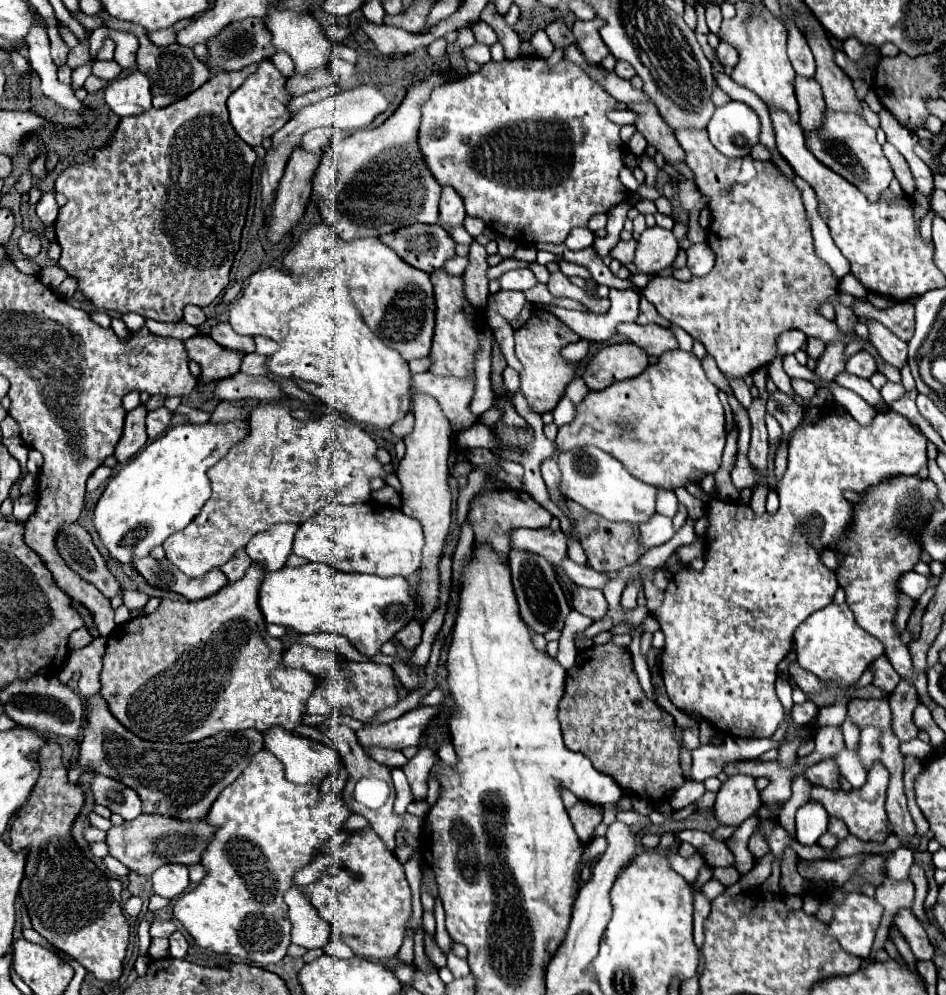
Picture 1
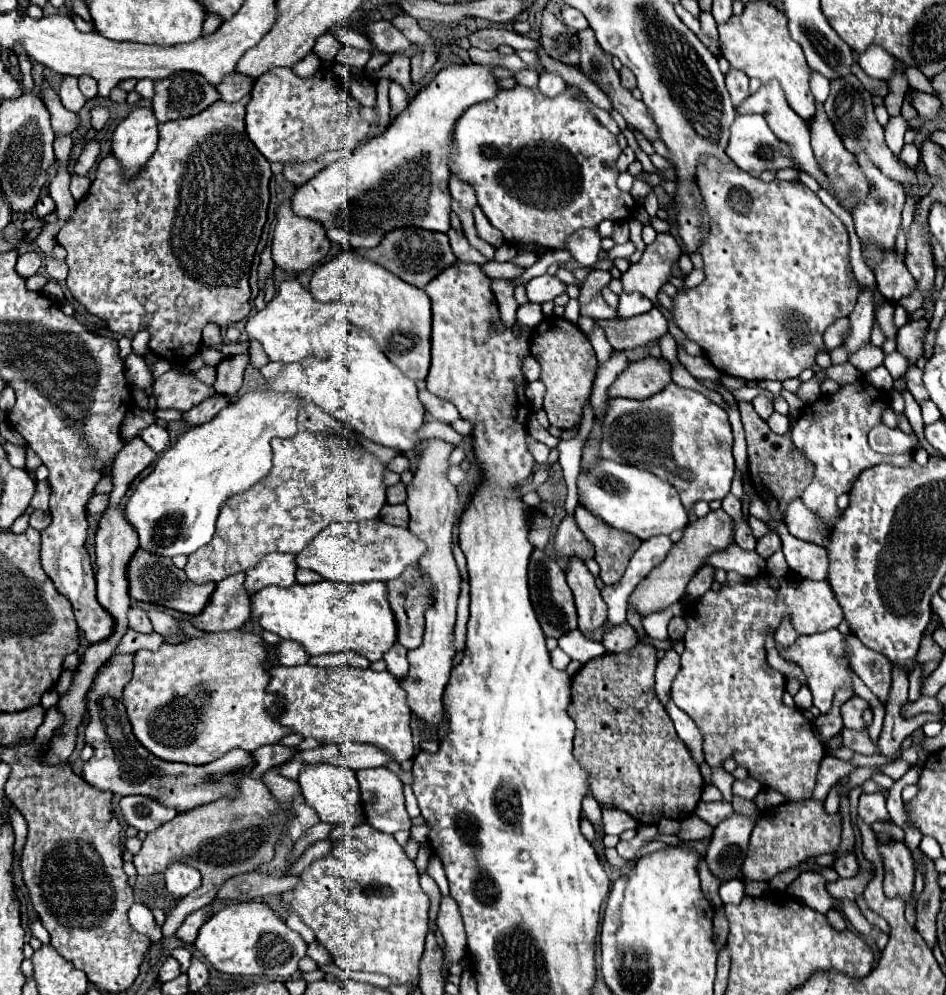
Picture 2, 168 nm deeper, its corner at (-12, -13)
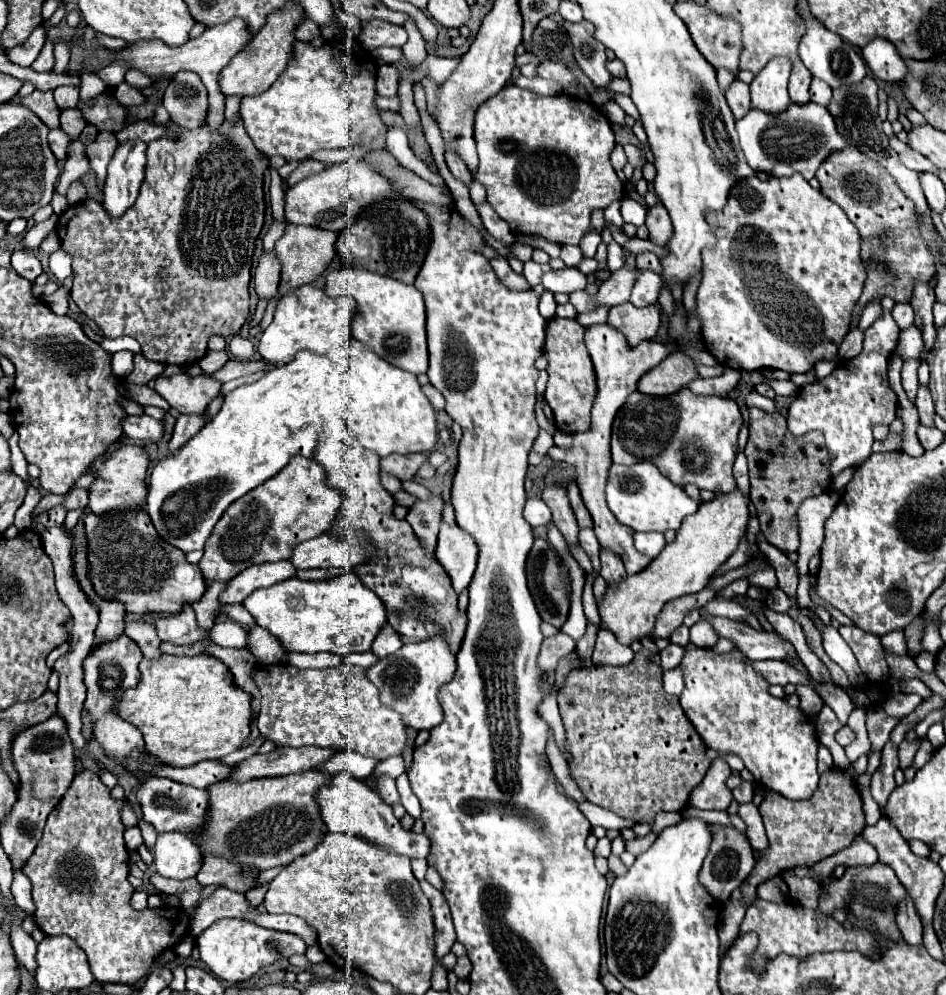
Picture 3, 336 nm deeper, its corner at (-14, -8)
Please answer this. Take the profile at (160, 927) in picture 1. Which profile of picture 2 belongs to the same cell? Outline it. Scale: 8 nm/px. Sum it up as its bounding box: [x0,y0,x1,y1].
[172,947,192,973]

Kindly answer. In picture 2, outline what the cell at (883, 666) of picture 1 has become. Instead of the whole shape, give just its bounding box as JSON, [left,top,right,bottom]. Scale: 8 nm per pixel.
[844,633,892,703]

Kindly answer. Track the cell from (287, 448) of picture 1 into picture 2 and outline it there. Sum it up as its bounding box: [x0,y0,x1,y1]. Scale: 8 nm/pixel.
[186,433,386,583]

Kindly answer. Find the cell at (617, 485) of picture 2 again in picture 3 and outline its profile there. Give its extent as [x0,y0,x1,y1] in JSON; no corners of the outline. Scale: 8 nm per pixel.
[606,462,698,532]

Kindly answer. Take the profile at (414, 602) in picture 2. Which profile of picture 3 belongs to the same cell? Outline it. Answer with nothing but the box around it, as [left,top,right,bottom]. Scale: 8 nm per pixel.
[314,420,468,652]

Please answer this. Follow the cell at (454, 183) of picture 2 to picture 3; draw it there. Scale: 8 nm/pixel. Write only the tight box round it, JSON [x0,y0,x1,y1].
[446,150,472,186]

